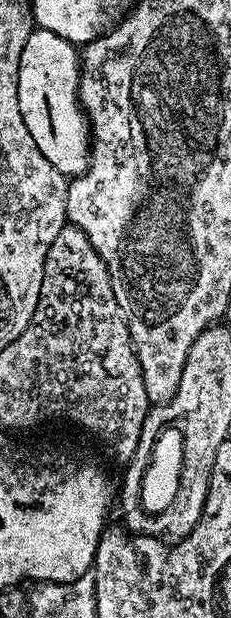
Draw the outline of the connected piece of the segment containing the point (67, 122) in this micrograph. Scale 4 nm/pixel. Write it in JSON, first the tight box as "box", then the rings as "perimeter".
{"box":[17,27,91,178],"perimeter":[[[34,27],[31,39],[23,46],[17,71],[17,97],[23,122],[29,127],[31,138],[35,146],[39,146],[43,158],[47,158],[47,162],[51,162],[51,166],[58,168],[66,178],[80,177],[88,169],[91,151],[91,129],[77,97],[79,60],[78,57],[77,60],[73,57],[73,52],[75,52],[74,45],[69,41],[59,38],[53,32],[48,32],[46,28]]]}

